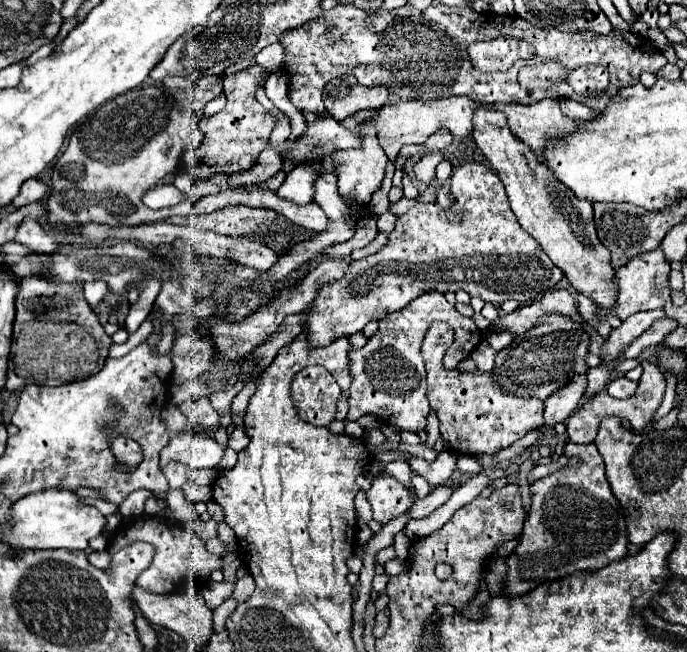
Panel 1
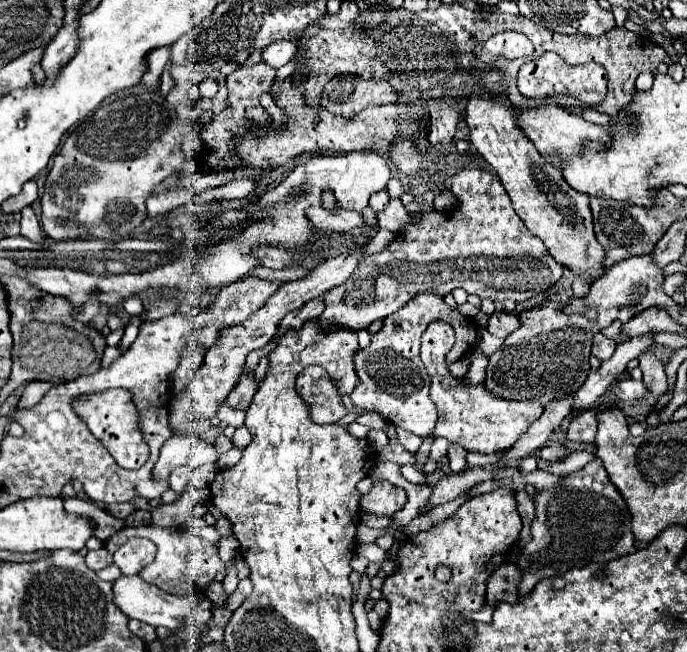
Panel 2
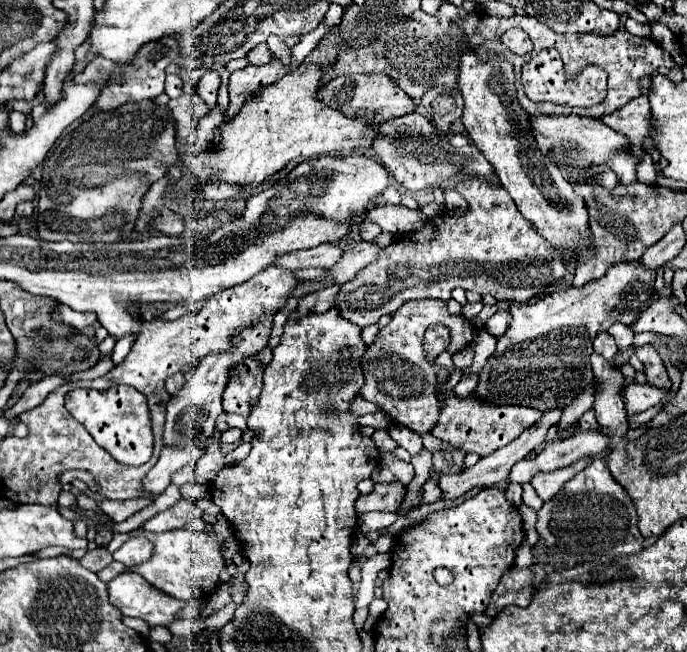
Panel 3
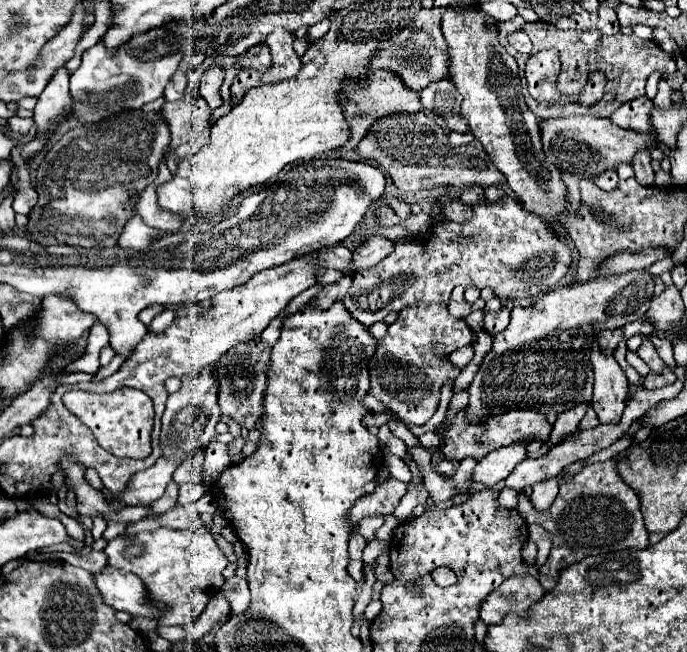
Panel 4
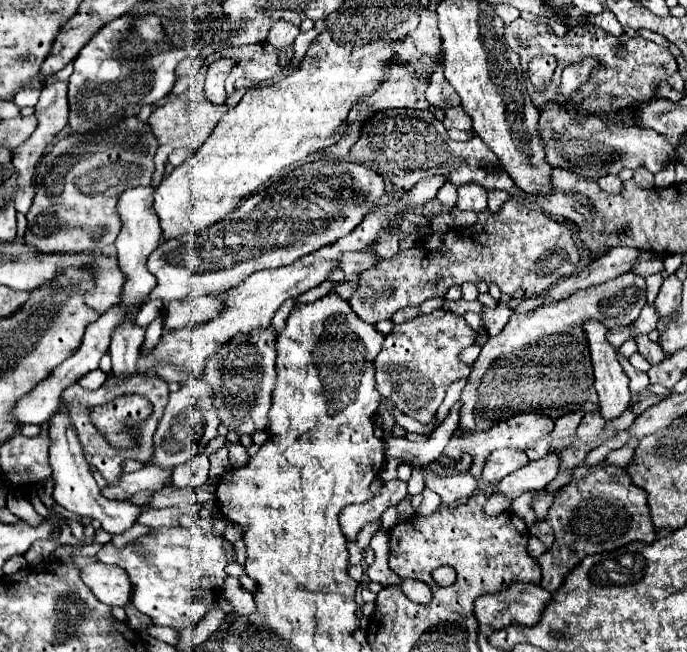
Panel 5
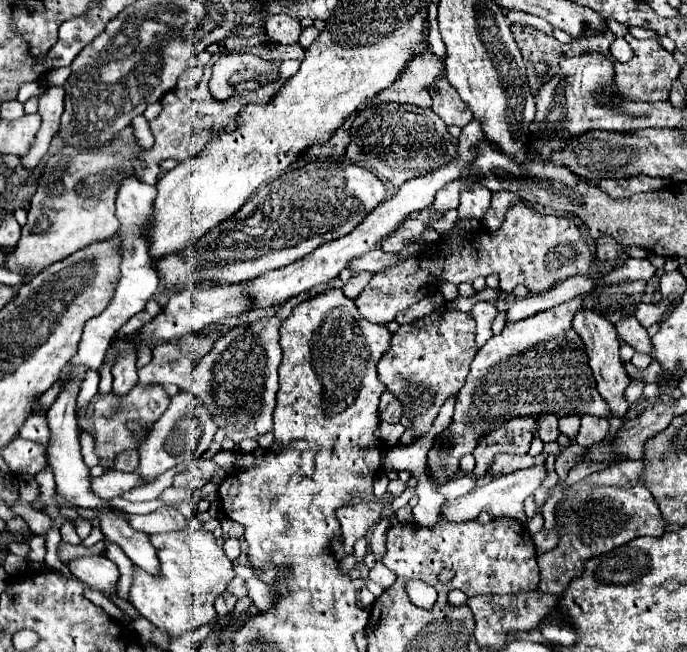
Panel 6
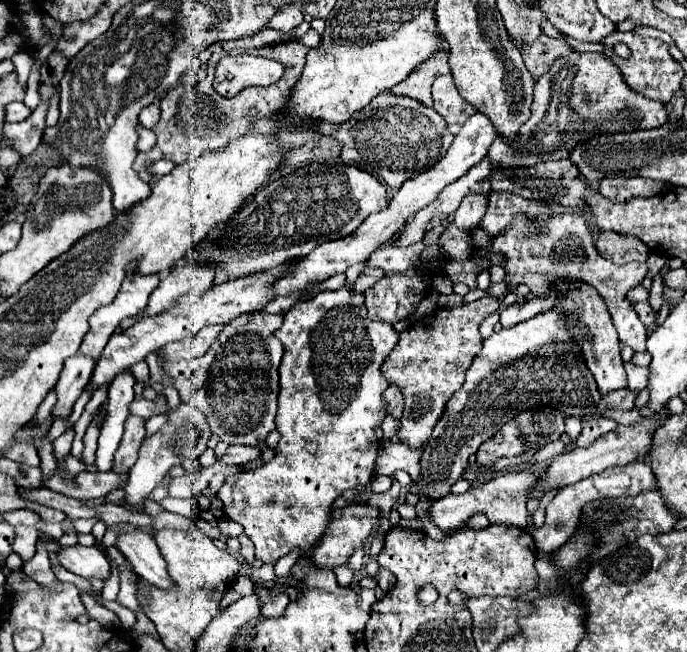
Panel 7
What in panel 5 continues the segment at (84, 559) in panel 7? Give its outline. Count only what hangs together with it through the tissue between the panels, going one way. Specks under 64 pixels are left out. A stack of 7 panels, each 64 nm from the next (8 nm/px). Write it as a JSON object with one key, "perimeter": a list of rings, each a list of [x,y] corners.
{"perimeter":[[[102,562],[88,564],[82,568],[82,580],[108,606],[124,608],[132,604],[132,582],[128,572],[120,566],[108,566]]]}

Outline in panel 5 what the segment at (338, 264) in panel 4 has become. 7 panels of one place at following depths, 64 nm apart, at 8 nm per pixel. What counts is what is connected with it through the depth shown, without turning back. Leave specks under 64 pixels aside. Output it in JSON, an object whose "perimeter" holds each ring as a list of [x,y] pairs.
{"perimeter":[[[364,250],[364,252],[344,252],[344,256],[340,256],[340,270],[350,278],[356,276],[372,266],[376,266],[378,262],[374,260],[374,256]]]}

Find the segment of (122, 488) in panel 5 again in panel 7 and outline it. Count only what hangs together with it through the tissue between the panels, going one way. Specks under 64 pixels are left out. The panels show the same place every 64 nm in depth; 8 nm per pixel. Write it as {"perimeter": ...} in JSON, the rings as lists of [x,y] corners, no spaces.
{"perimeter":[[[56,470],[50,480],[44,480],[44,486],[78,500],[90,500],[108,496],[112,490],[124,488],[124,480],[128,480],[128,476],[120,476],[116,472],[80,472],[76,476],[78,486],[68,486],[62,480],[62,472]]]}

